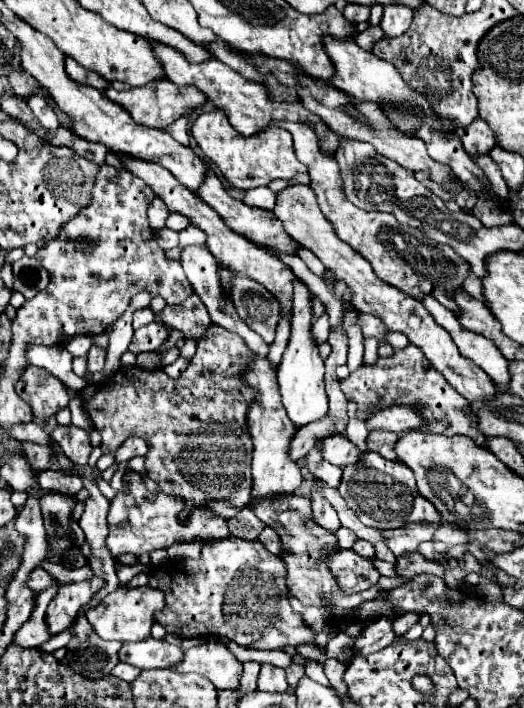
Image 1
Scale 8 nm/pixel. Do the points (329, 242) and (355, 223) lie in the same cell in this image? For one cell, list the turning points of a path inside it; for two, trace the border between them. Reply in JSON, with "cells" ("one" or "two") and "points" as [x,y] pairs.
{"cells":"two","points":[[318,202],[322,214],[330,221],[338,238],[349,244],[355,251],[358,251],[358,254],[361,254],[362,258],[365,258],[369,263]]}

